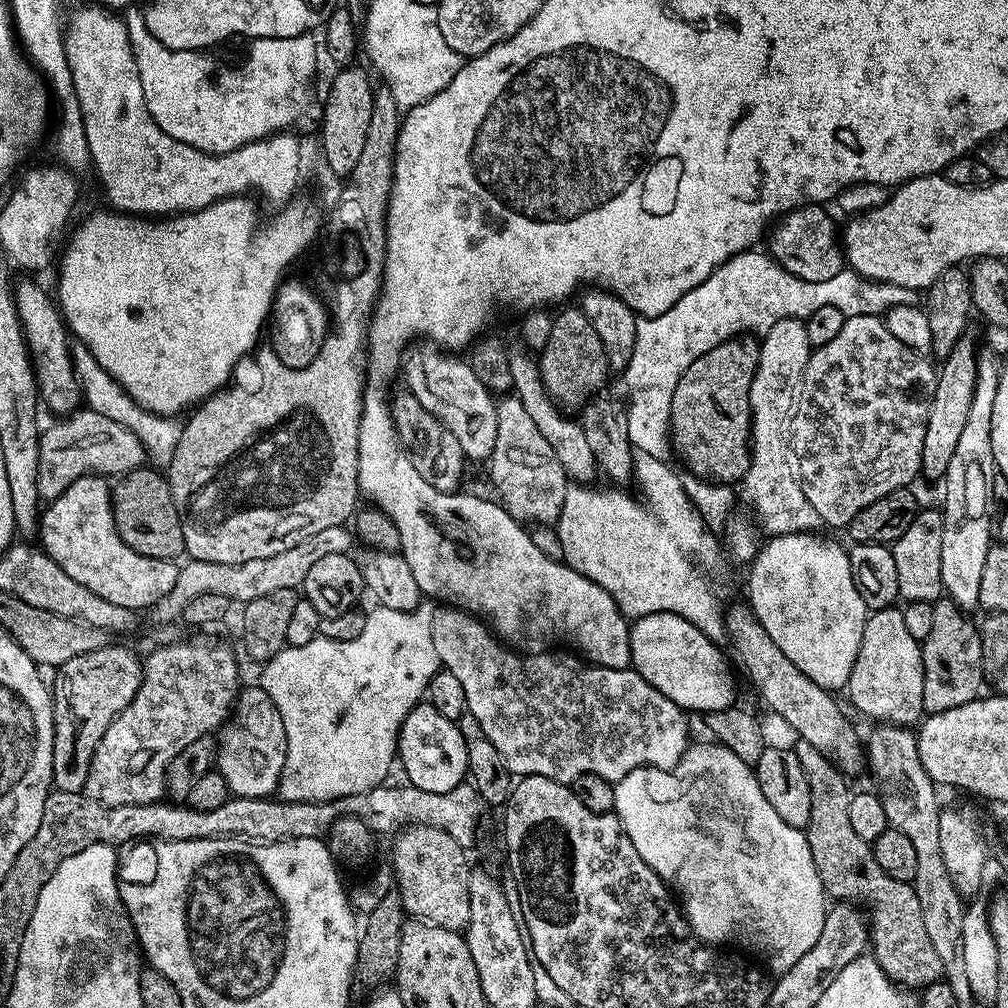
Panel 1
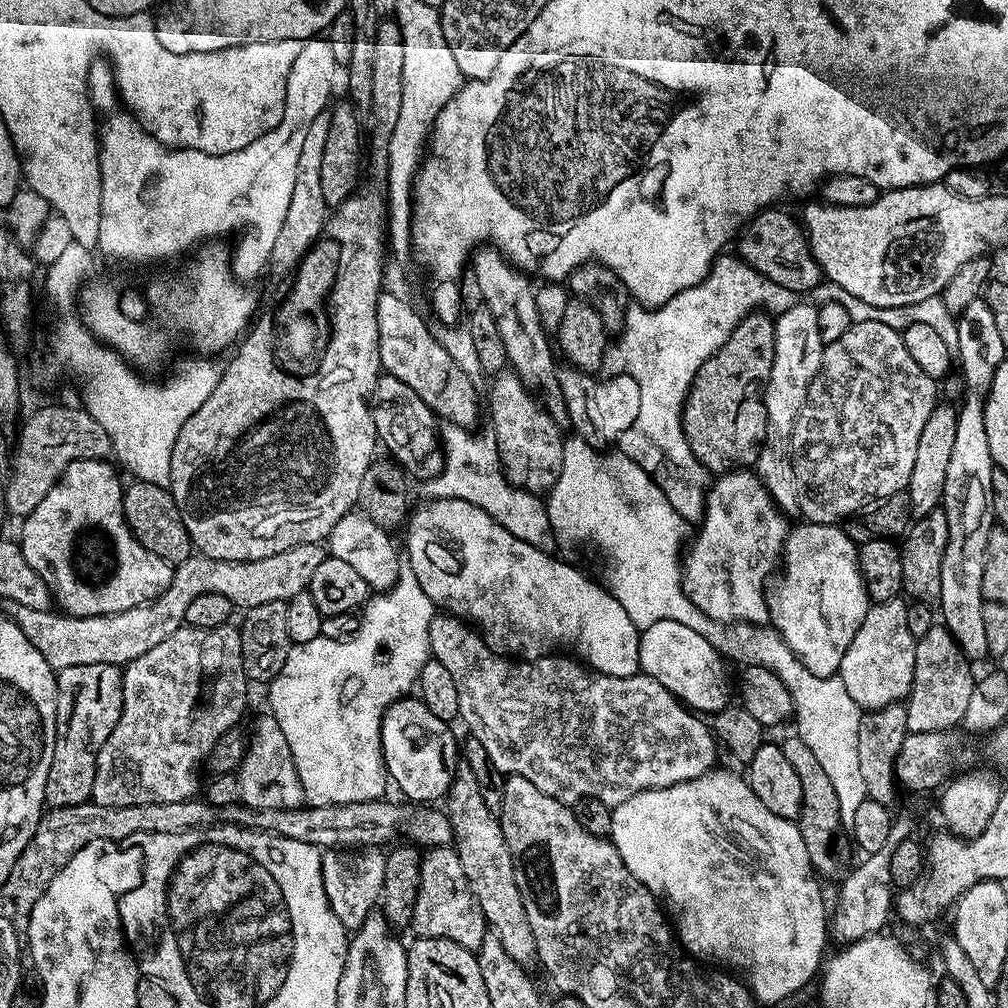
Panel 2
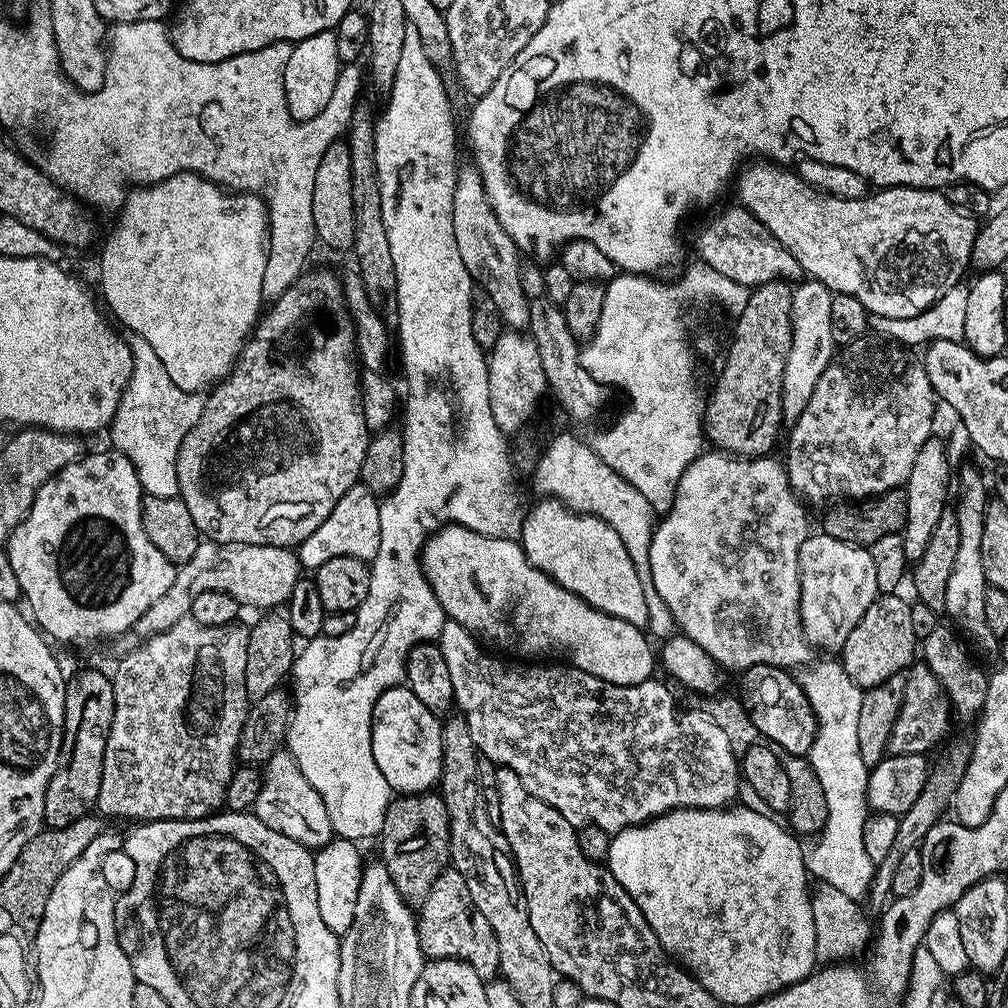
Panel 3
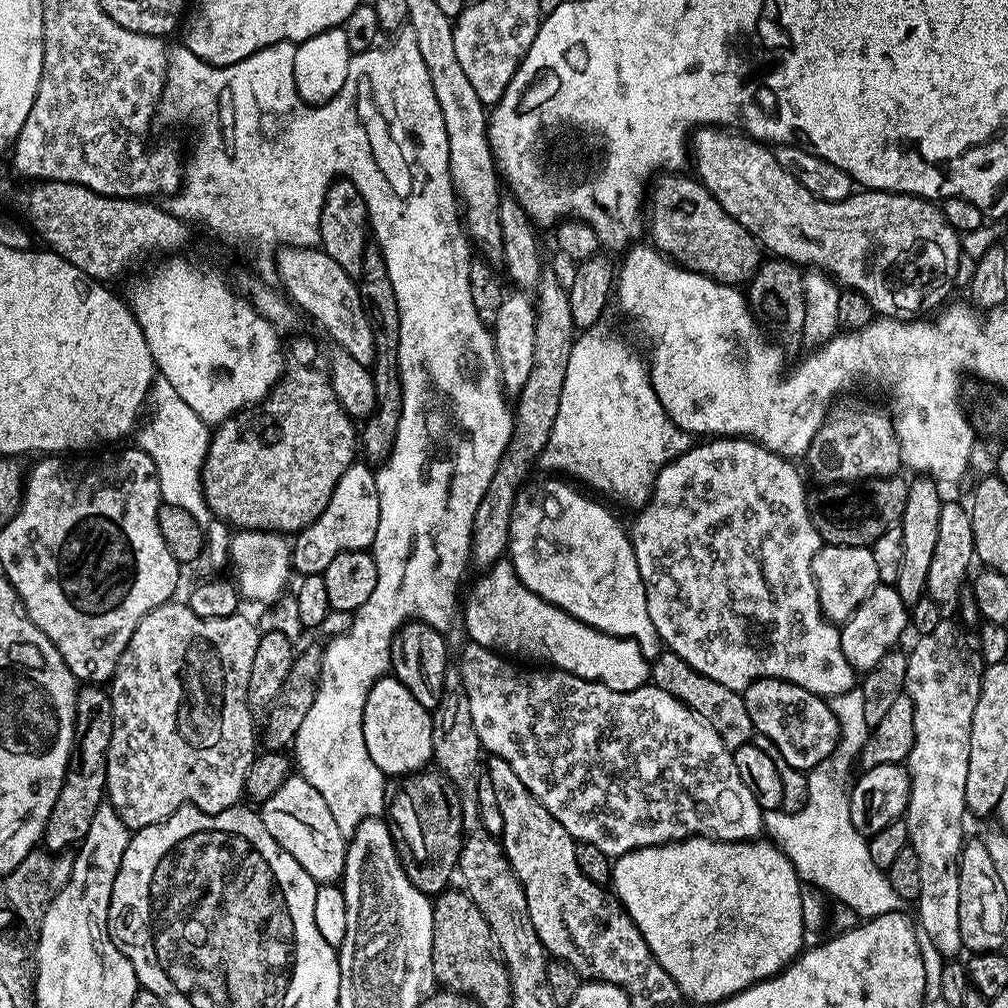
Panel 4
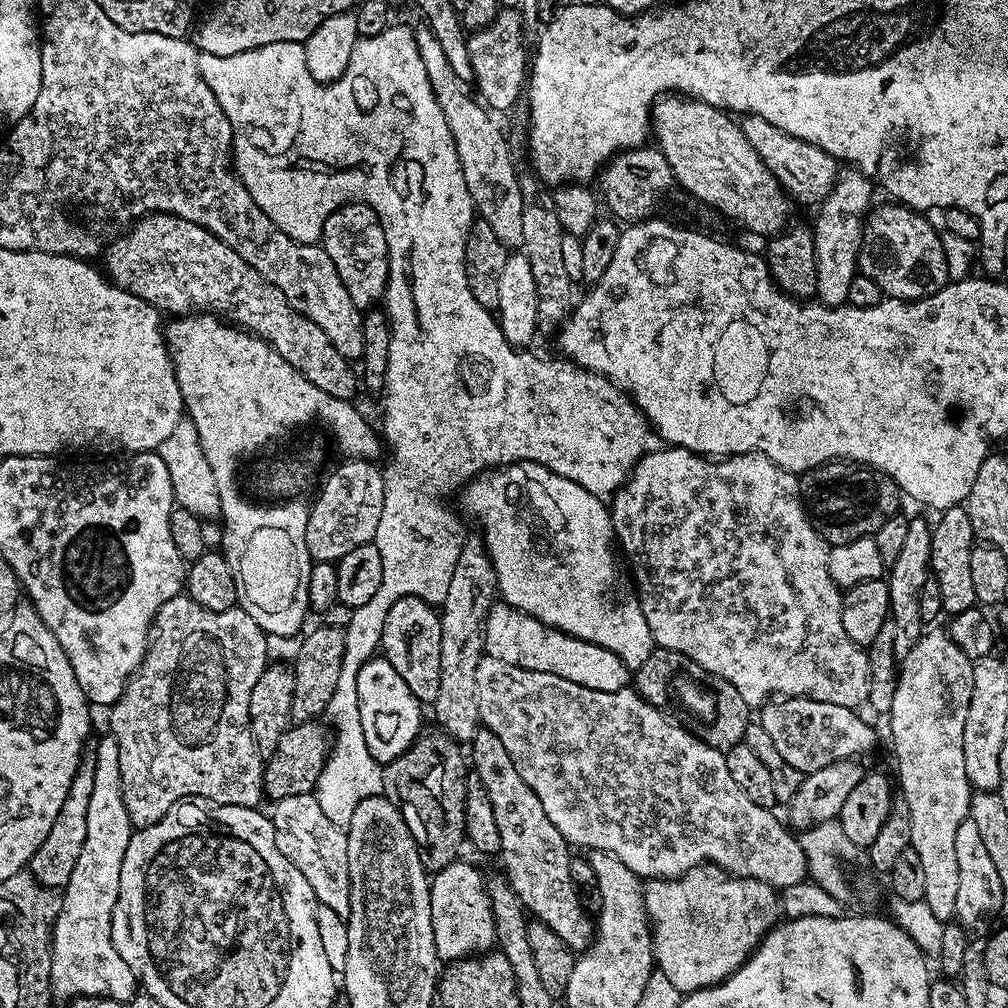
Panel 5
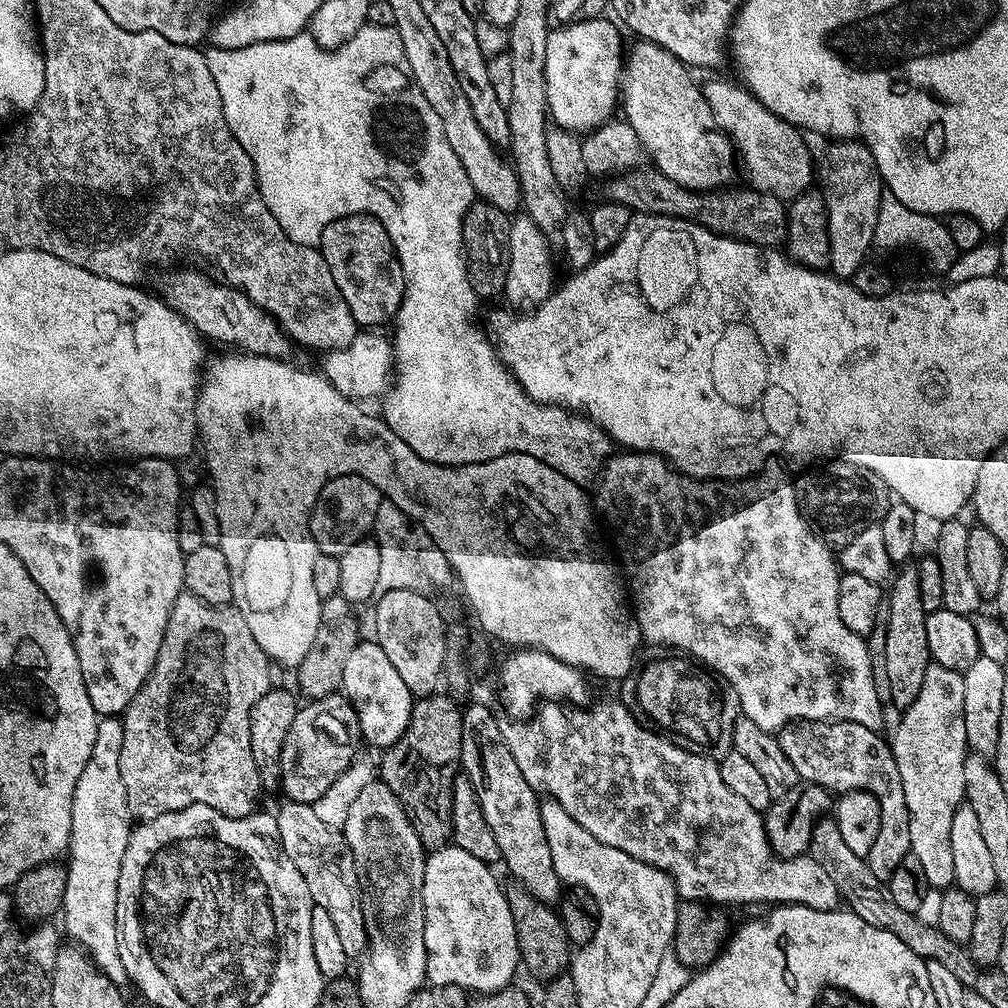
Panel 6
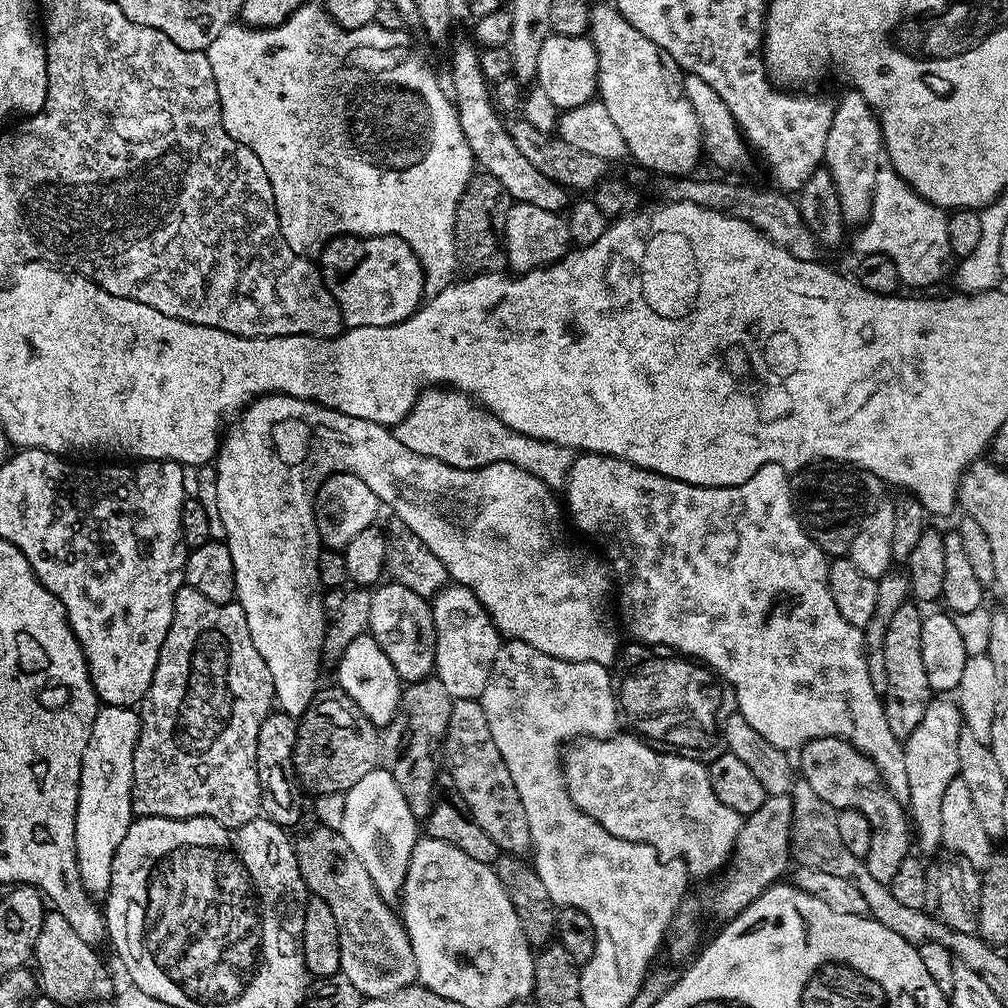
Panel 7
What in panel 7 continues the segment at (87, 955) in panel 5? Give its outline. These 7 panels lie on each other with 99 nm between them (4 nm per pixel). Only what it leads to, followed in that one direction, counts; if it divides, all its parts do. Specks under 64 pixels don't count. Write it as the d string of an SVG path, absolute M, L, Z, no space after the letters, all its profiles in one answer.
M104 706L94 718L86 754L82 754L80 789L76 807L76 865L80 881L93 898L107 897L114 854L132 824L134 750L140 733L140 714L135 707Z

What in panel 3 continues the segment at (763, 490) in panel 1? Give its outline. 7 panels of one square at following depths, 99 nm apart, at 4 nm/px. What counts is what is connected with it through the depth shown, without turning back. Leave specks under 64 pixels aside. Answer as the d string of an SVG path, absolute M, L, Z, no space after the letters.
M811 278L797 283L792 289L792 337L780 383L780 411L785 421L795 422L802 410L806 410L806 402L810 402L810 394L814 394L818 378L822 378L826 366L834 359L830 322L830 302L833 295L825 284Z

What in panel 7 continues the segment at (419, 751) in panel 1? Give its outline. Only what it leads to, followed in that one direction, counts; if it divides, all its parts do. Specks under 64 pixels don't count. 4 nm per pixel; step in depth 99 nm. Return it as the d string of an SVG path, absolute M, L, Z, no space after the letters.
M371 634L354 638L354 642L346 646L335 667L336 676L340 679L337 680L339 688L354 701L358 710L362 710L362 714L366 714L366 718L370 718L377 730L383 729L395 718L402 681L394 666L390 666L390 658L386 658L382 646L378 646Z

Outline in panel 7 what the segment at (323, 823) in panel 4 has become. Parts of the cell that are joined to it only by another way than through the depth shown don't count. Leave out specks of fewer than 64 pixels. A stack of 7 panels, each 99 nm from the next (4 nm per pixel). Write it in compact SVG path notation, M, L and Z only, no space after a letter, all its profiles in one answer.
M316 826L299 841L295 841L296 861L305 886L315 899L326 902L330 906L330 914L334 914L336 925L340 928L340 972L359 990L361 997L393 996L398 990L417 983L414 950L410 946L410 938L397 913L378 894L370 874L366 874L366 866L358 862L358 854L350 850L350 842L335 828Z

